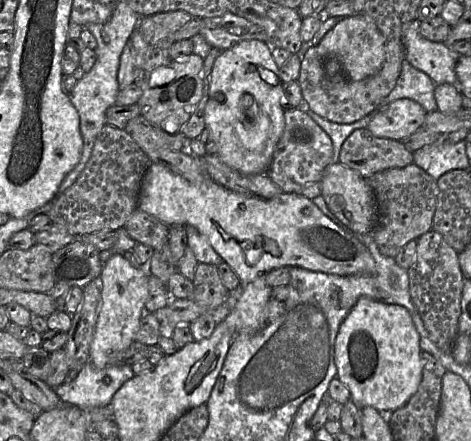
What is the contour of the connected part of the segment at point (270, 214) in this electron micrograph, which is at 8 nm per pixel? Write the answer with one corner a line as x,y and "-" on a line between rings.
151,163
141,181
137,208
168,226
196,227
235,271
244,288
258,276
281,267
299,267
341,276
374,271
375,262
368,248
354,234
335,224
312,200
300,194
280,193
271,199
246,196
215,181
191,182
165,166

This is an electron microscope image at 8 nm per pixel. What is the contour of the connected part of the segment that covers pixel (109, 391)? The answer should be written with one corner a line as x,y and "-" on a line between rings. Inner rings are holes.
89,362
85,364
76,378
54,389
65,405
74,405
82,410
109,406
116,391
135,375
131,365
109,365
97,369
-
110,377
109,383
104,381

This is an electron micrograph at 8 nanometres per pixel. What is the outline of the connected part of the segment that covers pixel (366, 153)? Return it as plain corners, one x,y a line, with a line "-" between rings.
366,127
346,138
338,162
367,180
379,172
413,164
413,153
402,141
376,137

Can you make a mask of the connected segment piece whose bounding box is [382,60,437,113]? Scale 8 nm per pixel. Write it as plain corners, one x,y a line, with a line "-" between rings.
405,60
395,87
385,98
382,105
406,98
417,102
427,113
437,111
434,97
435,86
436,84
426,73
416,69

